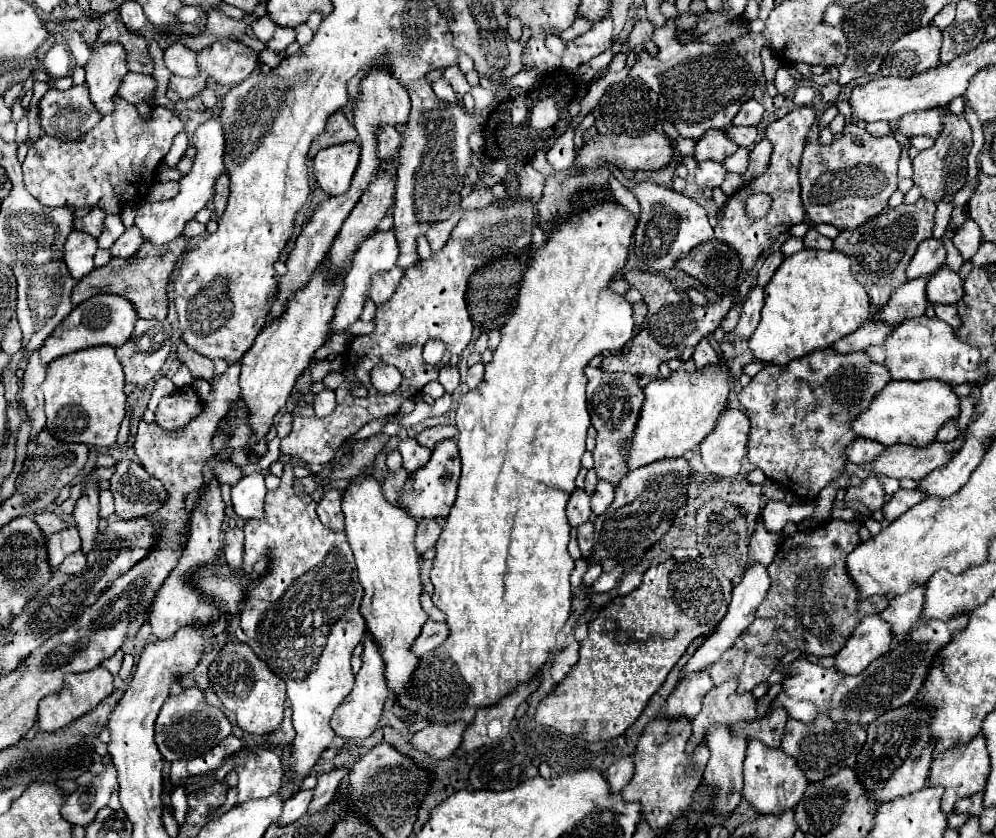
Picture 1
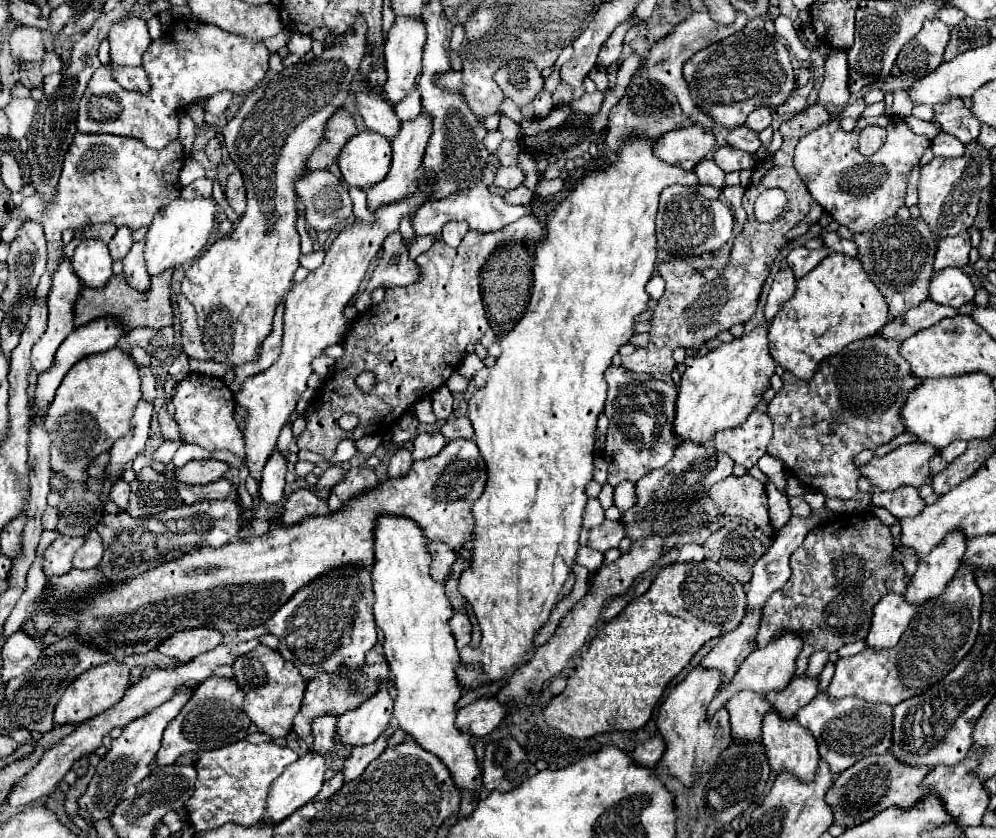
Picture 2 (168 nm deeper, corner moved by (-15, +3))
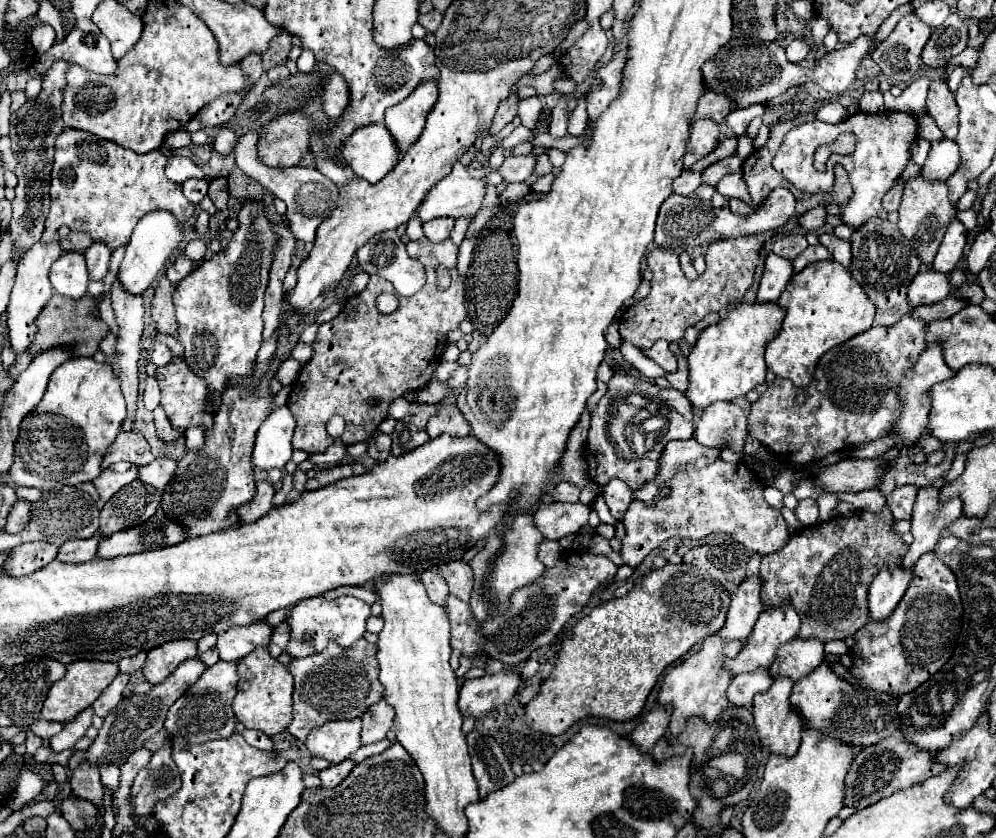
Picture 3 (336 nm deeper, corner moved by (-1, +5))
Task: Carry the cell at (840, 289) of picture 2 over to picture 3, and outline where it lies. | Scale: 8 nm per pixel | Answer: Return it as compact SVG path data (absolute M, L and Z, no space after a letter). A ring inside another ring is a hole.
M821 260L797 272L777 304L785 310L785 318L775 338L765 346L765 362L775 376L789 378L799 388L811 382L819 358L829 348L869 330L875 318L873 302L865 296L865 290L853 280L849 270L835 260Z

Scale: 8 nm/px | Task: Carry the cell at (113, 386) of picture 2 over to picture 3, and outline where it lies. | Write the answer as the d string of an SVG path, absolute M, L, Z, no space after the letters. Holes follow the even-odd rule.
M77 356L61 364L49 378L47 392L37 404L35 416L29 414L21 424L19 440L15 444L15 462L9 468L11 482L15 486L53 490L95 480L101 472L101 456L113 444L115 436L119 434L119 426L125 418L125 400L119 390L119 382L121 380L117 380L117 374L113 372L113 368L109 368L109 364L101 364L93 358Z

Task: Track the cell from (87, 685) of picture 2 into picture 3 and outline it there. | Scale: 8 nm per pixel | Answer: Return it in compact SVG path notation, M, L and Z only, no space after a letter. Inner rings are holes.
M93 660L71 662L67 666L67 674L51 686L51 690L45 698L45 706L43 706L41 716L45 720L51 720L51 722L69 722L69 720L73 720L79 712L89 708L101 696L101 692L113 682L117 672L119 672L119 668L117 668L115 662L93 662Z

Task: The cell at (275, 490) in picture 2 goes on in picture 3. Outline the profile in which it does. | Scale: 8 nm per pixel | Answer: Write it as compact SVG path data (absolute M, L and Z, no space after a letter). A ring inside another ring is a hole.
M287 406L275 408L269 418L261 424L253 448L253 468L271 470L283 468L291 460L291 436L295 430L295 420Z

